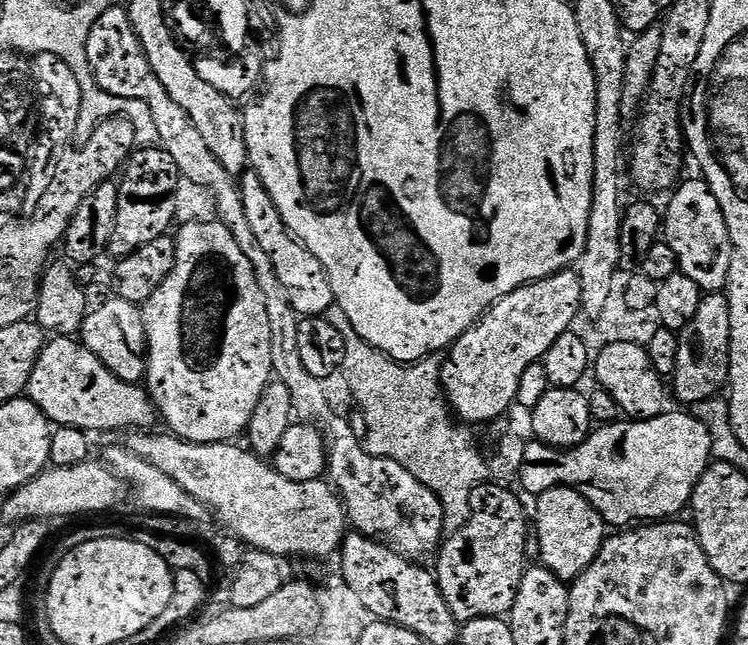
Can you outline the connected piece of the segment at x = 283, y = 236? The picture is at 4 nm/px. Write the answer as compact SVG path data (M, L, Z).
M245 171L239 177L238 187L246 218L250 221L250 230L258 241L258 246L266 250L270 266L274 266L274 274L278 274L278 282L288 305L295 310L297 317L323 317L333 307L334 301L332 287L322 262L318 262L318 258L314 258L314 254L310 254L310 250L306 250L304 244L288 231L256 172Z

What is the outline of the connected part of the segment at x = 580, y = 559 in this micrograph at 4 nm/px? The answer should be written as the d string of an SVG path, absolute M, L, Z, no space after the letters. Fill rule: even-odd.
M551 488L539 493L534 516L534 540L540 543L543 567L549 568L559 580L571 582L581 576L606 539L604 519L590 502L574 488ZM605 531L605 532L604 532Z

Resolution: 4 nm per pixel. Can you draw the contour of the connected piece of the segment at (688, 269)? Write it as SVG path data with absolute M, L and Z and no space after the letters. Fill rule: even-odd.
M702 178L695 179L688 181L685 179L671 193L673 196L668 200L668 209L665 207L662 212L662 240L663 243L670 246L670 250L674 250L678 271L686 274L686 278L690 278L693 282L698 282L701 293L720 294L725 291L730 274L730 262L732 261L730 230L727 229L722 206L718 202L718 198L714 198L710 186Z

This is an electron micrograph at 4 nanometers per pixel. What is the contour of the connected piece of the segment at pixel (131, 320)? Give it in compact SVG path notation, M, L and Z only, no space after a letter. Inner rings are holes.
M109 298L105 304L91 309L84 317L78 333L80 343L90 354L104 363L106 370L113 372L122 382L139 385L146 376L146 345L144 342L144 318L137 305Z

